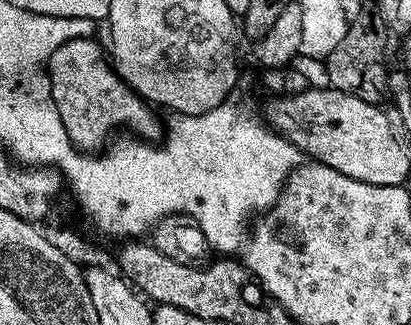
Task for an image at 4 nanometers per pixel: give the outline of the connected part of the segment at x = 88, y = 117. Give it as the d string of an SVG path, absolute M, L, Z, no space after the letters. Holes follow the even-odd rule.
M76 38L55 48L55 52L47 63L47 73L49 89L53 91L53 102L59 108L63 128L67 128L67 136L78 150L100 151L114 135L121 131L142 140L157 140L162 137L163 122L153 115L154 107L145 99L140 98L118 76L106 51L105 54L101 51L97 40ZM116 130L121 131L116 132Z

